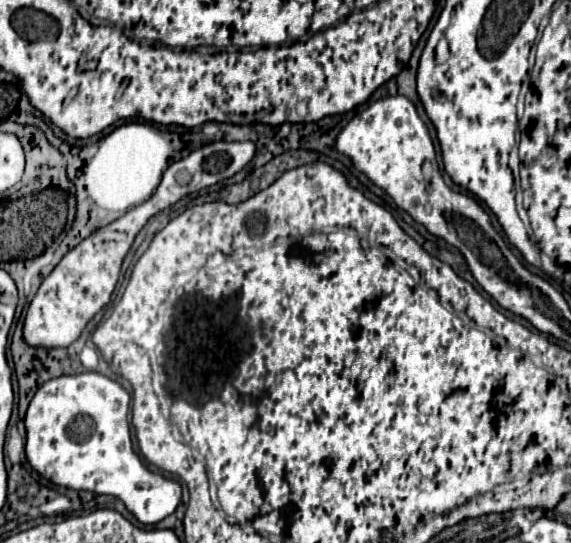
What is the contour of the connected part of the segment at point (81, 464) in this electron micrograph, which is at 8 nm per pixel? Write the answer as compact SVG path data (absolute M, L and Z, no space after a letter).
M102 373L64 375L44 383L26 411L28 463L56 485L116 495L144 525L154 525L172 515L180 503L178 481L150 471L132 449L128 391Z

